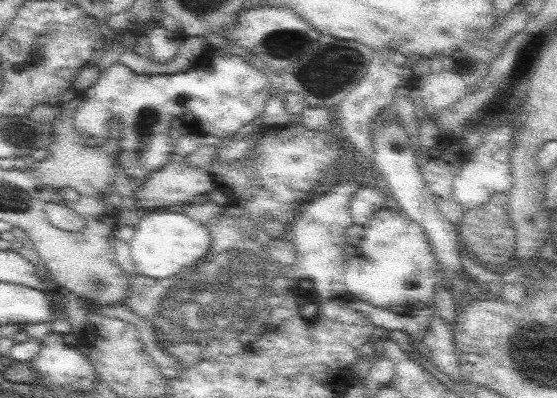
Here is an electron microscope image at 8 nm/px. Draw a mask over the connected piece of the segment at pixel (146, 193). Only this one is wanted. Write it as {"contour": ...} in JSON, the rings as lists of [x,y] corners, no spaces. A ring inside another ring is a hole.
{"contour":[[[173,154],[158,172],[151,174],[148,180],[134,190],[138,196],[138,206],[144,210],[154,210],[154,208],[166,208],[191,202],[200,194],[210,193],[216,186],[209,167],[188,166],[184,163],[184,158]]]}

